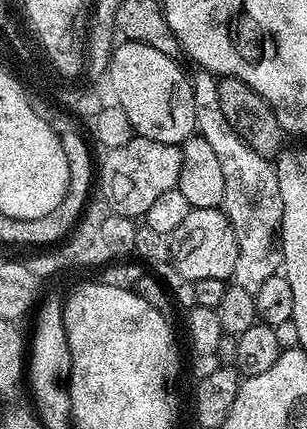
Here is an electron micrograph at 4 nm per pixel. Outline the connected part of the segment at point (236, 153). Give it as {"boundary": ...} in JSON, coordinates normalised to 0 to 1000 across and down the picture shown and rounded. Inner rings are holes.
{"boundary":[[[648,159],[622,172],[622,198],[629,203],[629,238],[635,242],[638,305],[642,312],[687,336],[700,364],[713,366],[717,392],[730,406],[730,464],[723,466],[723,490],[736,499],[746,517],[759,522],[759,543],[772,562],[769,625],[759,634],[759,662],[775,664],[831,685],[873,646],[902,639],[915,625],[915,578],[912,541],[922,510],[922,466],[912,452],[909,413],[896,403],[889,378],[844,354],[808,343],[805,333],[775,308],[756,296],[752,287],[720,259],[713,203],[707,177],[678,168],[671,161]]]}

